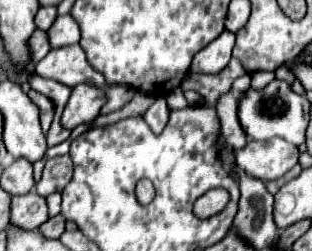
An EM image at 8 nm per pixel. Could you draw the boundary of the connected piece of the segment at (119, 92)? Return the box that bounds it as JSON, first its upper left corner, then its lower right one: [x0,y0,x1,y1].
[102,85,136,115]

